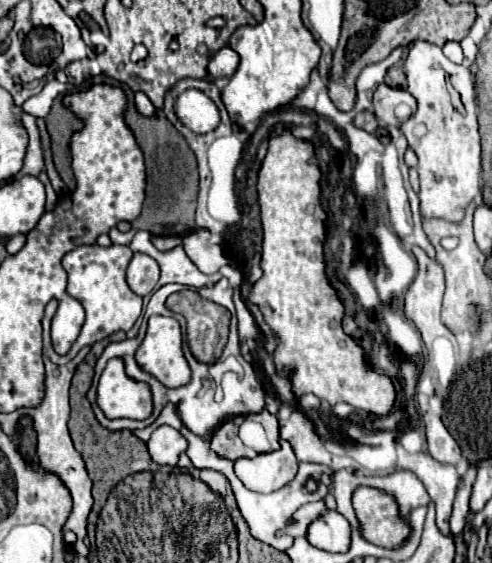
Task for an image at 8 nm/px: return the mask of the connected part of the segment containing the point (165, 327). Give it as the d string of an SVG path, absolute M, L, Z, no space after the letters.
M152 315L148 319L148 331L146 331L146 337L144 337L142 345L136 351L136 361L144 371L152 373L166 387L180 387L180 385L188 383L190 367L188 367L188 363L184 359L184 353L182 353L180 325L174 317Z

